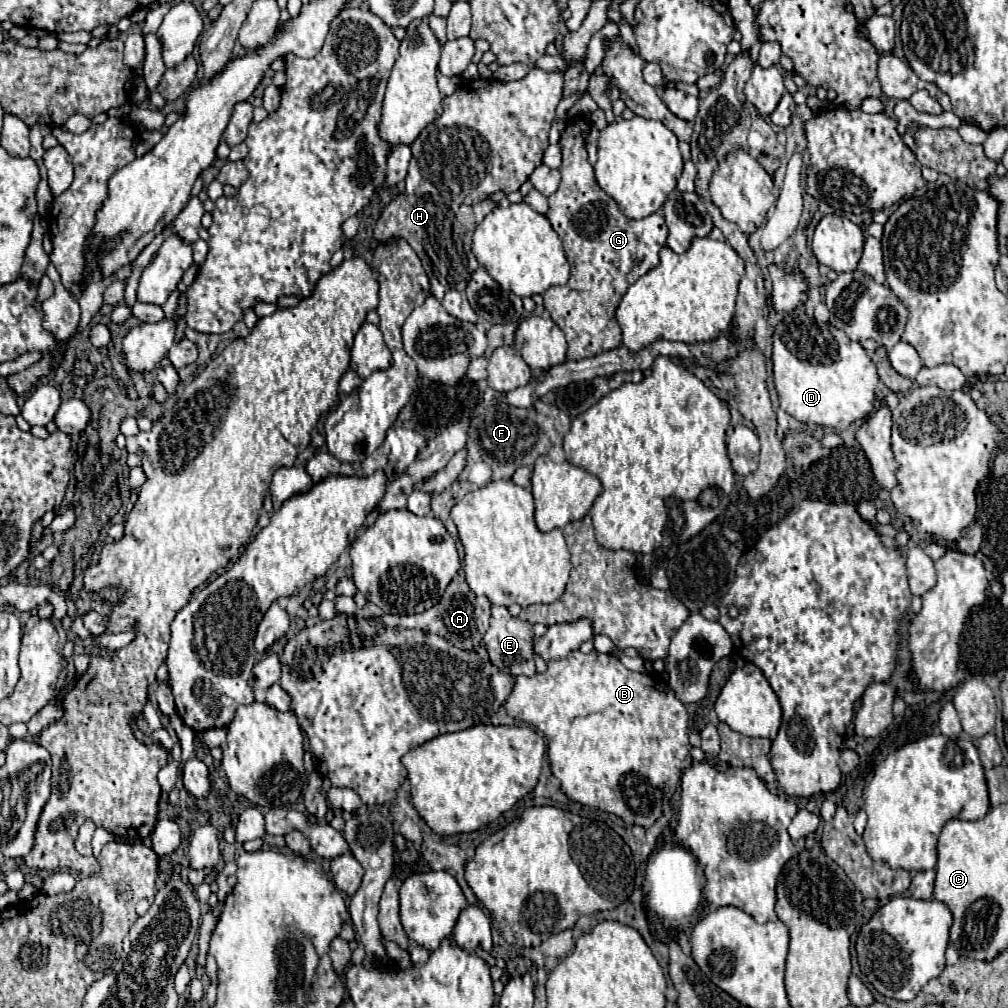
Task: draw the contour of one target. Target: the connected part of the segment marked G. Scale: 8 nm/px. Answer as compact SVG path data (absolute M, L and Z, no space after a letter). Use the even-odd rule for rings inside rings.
M569 118L565 130L561 132L559 144L561 144L561 156L563 162L559 166L561 174L561 184L555 194L549 196L549 212L547 218L553 226L553 230L561 236L565 256L571 264L571 276L567 284L563 286L551 286L543 298L545 298L545 310L549 312L551 320L563 330L567 336L567 358L571 360L581 360L595 356L599 352L609 352L617 346L621 346L621 328L615 320L615 310L627 292L627 288L639 280L643 274L647 274L651 268L659 264L659 250L665 246L667 240L667 224L659 214L649 214L641 220L631 220L617 210L617 202L609 198L595 180L593 166L587 160L587 150L585 150L585 138L589 134L591 126L583 118Z

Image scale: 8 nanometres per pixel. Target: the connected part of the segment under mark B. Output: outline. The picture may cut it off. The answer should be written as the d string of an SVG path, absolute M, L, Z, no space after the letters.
M573 650L563 660L549 660L545 672L517 678L505 702L505 710L511 718L535 726L547 738L551 772L559 778L561 790L571 800L611 812L627 824L653 826L661 816L663 802L675 794L683 770L693 762L687 750L685 704L677 700L669 686L659 684L653 676L631 672L611 654L597 650L589 654Z

